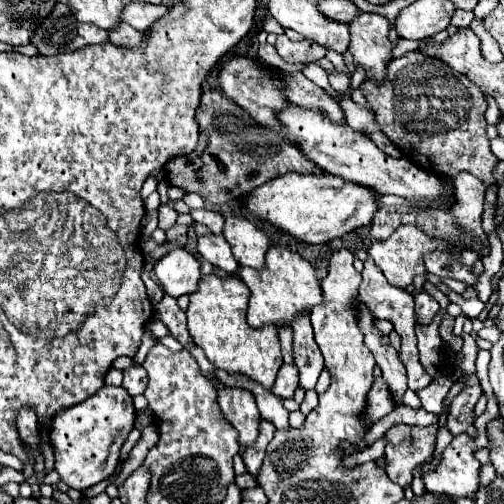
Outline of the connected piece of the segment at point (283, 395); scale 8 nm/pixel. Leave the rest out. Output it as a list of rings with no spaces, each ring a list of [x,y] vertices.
[[[282,365],[276,377],[276,383],[272,385],[272,393],[280,399],[292,399],[294,391],[298,389],[298,371],[296,365]]]

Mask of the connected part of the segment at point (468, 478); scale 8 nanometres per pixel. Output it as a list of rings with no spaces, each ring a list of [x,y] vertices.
[[[460,433],[452,439],[452,443],[440,453],[440,463],[432,465],[430,461],[426,461],[424,465],[420,465],[422,469],[422,481],[426,491],[430,493],[446,493],[446,495],[456,495],[456,497],[466,497],[478,491],[478,469],[480,469],[480,461],[476,461],[474,453],[478,449],[482,449],[486,445],[484,439],[470,439],[470,435]]]

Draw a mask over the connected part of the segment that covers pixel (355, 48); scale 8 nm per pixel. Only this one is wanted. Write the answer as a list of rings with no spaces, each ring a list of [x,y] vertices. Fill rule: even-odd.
[[[360,13],[350,27],[350,53],[358,65],[362,65],[370,79],[382,81],[390,61],[392,43],[388,41],[390,21],[380,13]]]

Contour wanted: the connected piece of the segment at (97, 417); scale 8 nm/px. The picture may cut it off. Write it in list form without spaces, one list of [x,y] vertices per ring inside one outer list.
[[[104,385],[96,395],[78,403],[76,407],[60,411],[50,425],[50,441],[54,451],[54,469],[70,489],[84,491],[102,479],[110,477],[118,465],[120,447],[128,433],[134,429],[136,411],[132,407],[132,397],[124,387]]]

